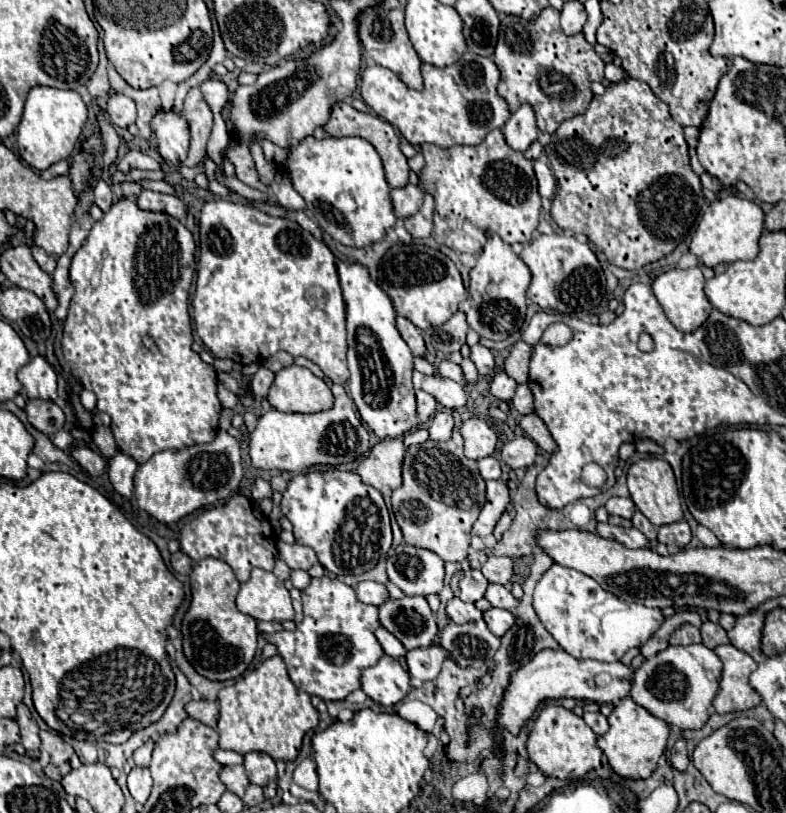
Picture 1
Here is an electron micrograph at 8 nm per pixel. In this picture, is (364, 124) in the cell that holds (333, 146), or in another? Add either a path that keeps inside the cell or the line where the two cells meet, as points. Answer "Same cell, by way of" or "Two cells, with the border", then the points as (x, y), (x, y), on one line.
Two cells, with the border (327, 135), (333, 137), (357, 136), (369, 141), (382, 159), (386, 180), (392, 189)

